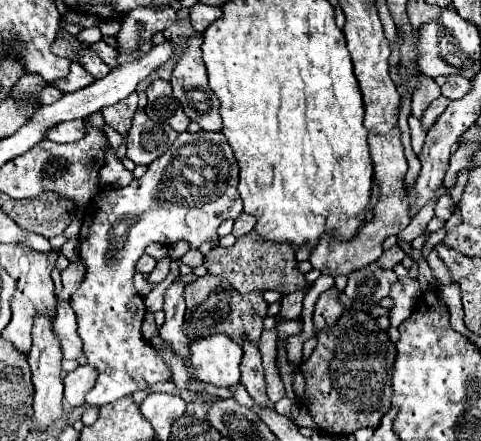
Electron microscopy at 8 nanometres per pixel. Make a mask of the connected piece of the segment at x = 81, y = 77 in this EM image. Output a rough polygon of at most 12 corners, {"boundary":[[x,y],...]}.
{"boundary":[[74,61],[64,79],[52,87],[72,93],[88,87],[94,77]]}

